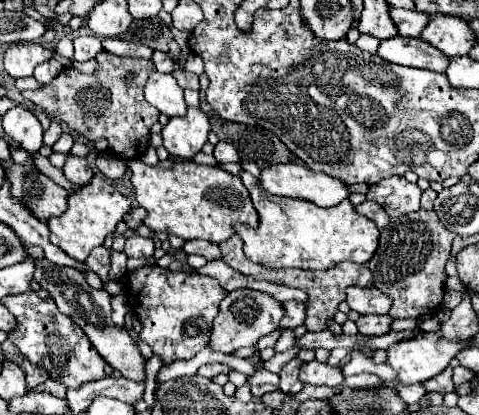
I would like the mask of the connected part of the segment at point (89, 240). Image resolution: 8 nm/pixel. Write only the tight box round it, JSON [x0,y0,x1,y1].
[48,177,130,261]

